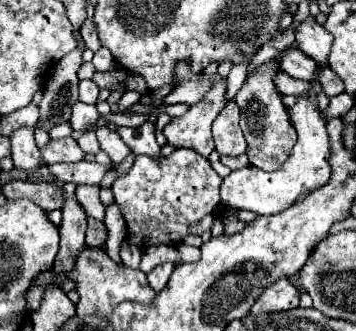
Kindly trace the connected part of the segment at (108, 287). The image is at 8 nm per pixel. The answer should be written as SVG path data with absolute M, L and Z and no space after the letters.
M83 247L81 253L75 257L75 267L71 273L67 273L69 279L77 283L79 293L79 305L77 315L109 315L111 309L115 309L121 301L137 301L143 305L153 303L155 291L151 291L145 273L143 271L131 271L129 267L123 267L121 263L115 263L107 257L107 253L101 247Z

